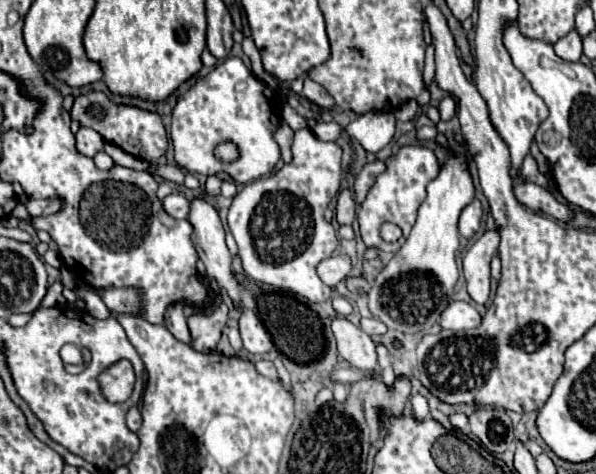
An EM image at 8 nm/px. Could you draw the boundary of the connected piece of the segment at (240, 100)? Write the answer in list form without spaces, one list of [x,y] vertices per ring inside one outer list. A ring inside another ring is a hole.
[[[229,56],[207,76],[191,84],[175,104],[171,138],[177,164],[191,174],[203,176],[227,172],[237,184],[271,174],[281,160],[281,148],[275,140],[275,130],[281,124],[281,106],[283,100],[277,90],[253,76],[241,58]],[[221,142],[233,142],[239,148],[235,162],[221,162],[215,156],[215,148]]]

